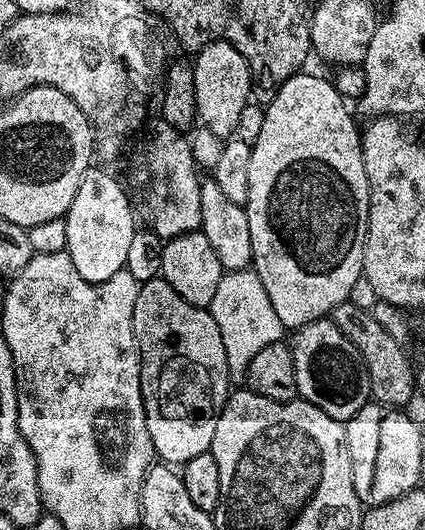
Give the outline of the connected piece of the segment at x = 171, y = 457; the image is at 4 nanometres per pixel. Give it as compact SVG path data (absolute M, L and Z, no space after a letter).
M158 277L138 286L133 328L141 351L141 396L151 445L162 464L184 465L209 450L217 415L231 394L219 325L209 310L183 301L165 279Z

